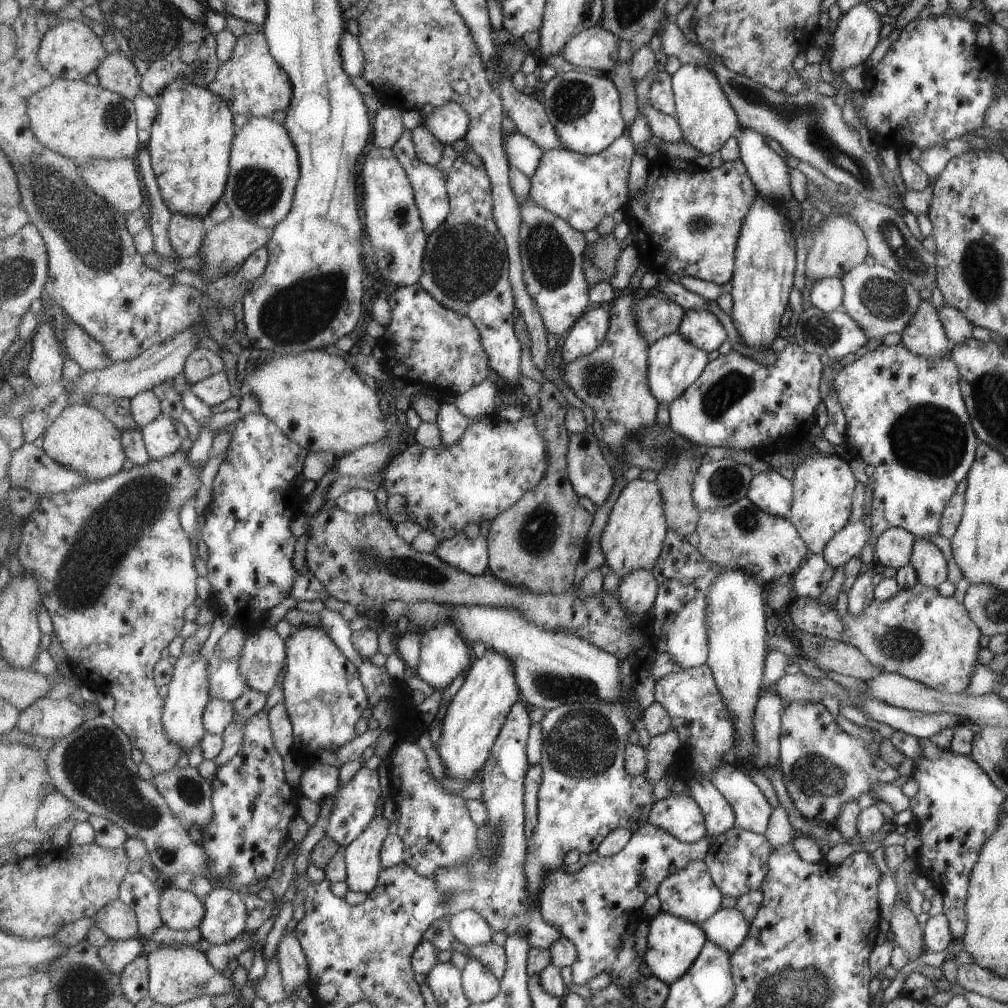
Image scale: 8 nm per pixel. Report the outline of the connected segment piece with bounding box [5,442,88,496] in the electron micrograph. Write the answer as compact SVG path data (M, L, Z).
M26 442L14 451L5 486L29 490L42 496L74 489L87 480L84 474L53 460L44 448Z

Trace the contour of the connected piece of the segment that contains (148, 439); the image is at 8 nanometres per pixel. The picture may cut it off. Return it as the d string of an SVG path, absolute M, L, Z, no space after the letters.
M165 414L159 415L141 430L152 459L159 460L182 450L184 438L177 434L175 424Z

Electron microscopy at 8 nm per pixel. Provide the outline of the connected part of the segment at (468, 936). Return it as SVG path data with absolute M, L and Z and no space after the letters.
M461 910L453 918L449 918L451 930L456 939L467 948L492 942L495 928L475 910Z

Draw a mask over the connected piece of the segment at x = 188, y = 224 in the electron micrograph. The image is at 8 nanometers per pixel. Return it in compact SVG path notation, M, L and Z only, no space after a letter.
M175 213L170 222L169 240L179 257L189 258L198 254L207 233L200 217Z

